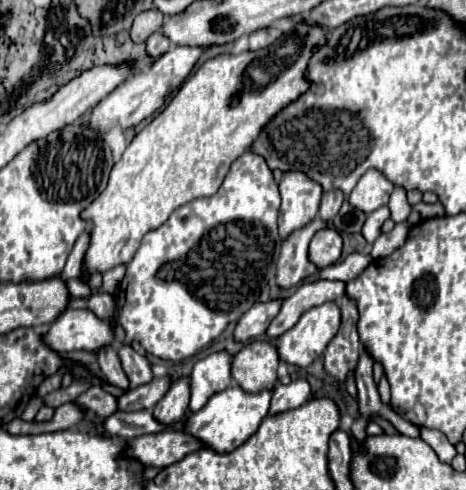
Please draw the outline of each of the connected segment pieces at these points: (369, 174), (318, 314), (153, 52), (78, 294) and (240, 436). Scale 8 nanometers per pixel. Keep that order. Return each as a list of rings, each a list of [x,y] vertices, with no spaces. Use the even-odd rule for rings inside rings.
[[[368,169],[358,185],[352,189],[350,193],[350,205],[354,205],[356,209],[364,211],[364,213],[372,213],[382,205],[388,205],[390,193],[392,193],[394,185],[376,169]]]
[[[324,303],[306,311],[300,321],[278,337],[278,355],[282,361],[308,367],[318,359],[340,327],[340,309],[336,303]]]
[[[156,31],[156,33],[152,33],[150,37],[148,37],[148,41],[146,41],[146,53],[150,55],[150,57],[160,57],[162,53],[166,53],[168,49],[170,49],[170,41],[160,33],[160,31]]]
[[[69,280],[67,289],[75,299],[88,298],[91,295],[90,287],[78,280]]]
[[[238,385],[226,387],[220,393],[214,393],[210,401],[196,413],[190,413],[184,423],[184,433],[190,433],[192,437],[198,437],[204,447],[216,451],[216,453],[230,453],[236,447],[240,447],[262,423],[262,419],[268,415],[270,409],[270,391],[260,393],[246,393]]]

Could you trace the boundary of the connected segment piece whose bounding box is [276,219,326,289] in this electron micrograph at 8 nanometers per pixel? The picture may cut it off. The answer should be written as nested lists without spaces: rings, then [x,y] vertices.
[[[314,219],[284,241],[276,275],[276,283],[280,289],[290,289],[316,273],[316,267],[308,261],[308,243],[320,229],[326,229],[326,223],[322,219]]]

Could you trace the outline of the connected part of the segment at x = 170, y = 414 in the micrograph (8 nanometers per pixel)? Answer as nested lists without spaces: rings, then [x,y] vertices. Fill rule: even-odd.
[[[188,379],[174,381],[170,391],[154,407],[156,421],[166,425],[166,427],[174,427],[176,423],[180,423],[186,417],[188,401],[190,401],[190,383],[188,383]]]

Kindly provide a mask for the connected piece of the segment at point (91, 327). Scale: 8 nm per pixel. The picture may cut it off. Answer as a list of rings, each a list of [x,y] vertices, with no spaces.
[[[64,309],[42,335],[42,341],[58,353],[84,349],[98,353],[98,349],[110,345],[112,339],[112,327],[88,309]]]

